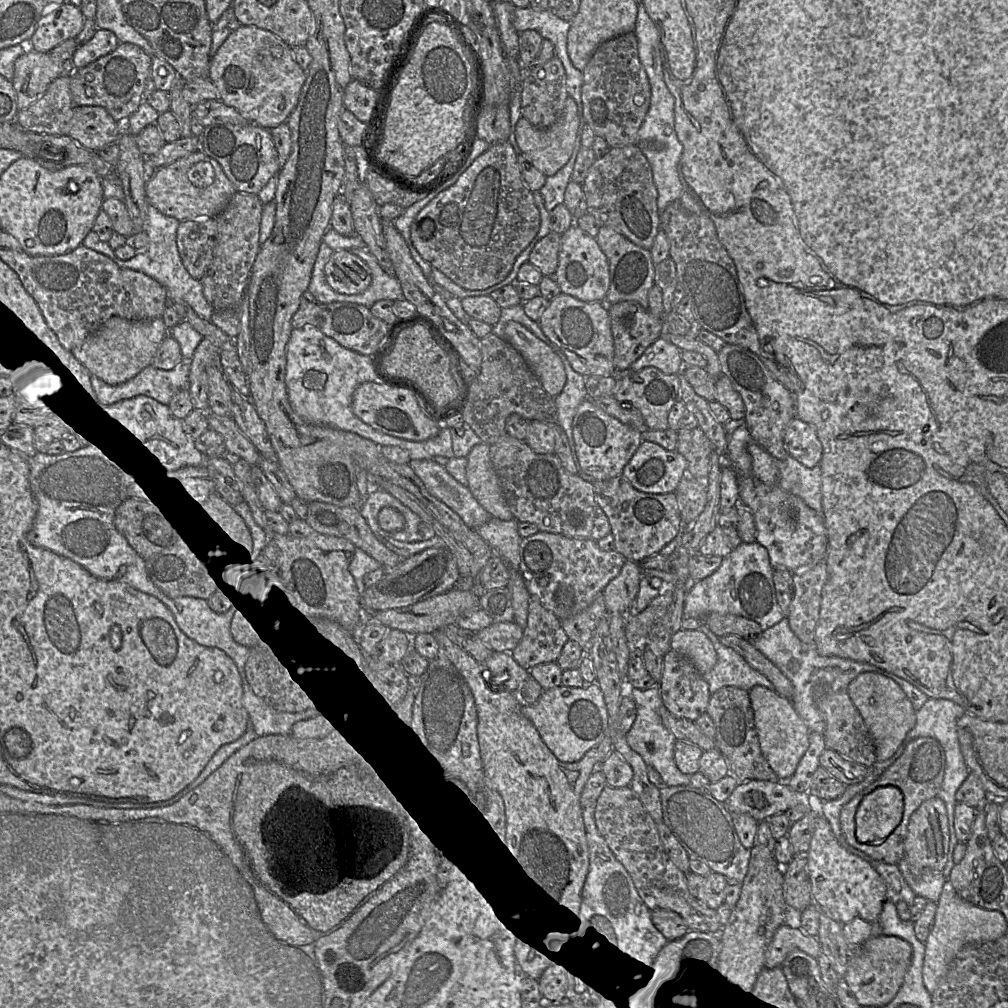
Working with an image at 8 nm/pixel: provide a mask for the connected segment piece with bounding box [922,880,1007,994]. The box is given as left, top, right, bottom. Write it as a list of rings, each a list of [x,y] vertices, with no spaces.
[[[947,880],[937,902],[933,928],[924,943],[922,977],[927,991],[932,994],[936,990],[940,980],[948,972],[951,962],[964,945],[971,942],[994,941],[1004,935],[1006,929],[1007,922],[1002,913],[983,909],[963,900]]]

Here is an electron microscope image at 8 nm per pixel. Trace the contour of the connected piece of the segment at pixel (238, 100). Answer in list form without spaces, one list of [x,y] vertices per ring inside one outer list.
[[[241,25],[232,31],[211,59],[209,78],[220,93],[220,100],[235,108],[249,123],[272,129],[286,122],[296,107],[306,72],[293,57],[292,48],[274,33],[254,25]]]

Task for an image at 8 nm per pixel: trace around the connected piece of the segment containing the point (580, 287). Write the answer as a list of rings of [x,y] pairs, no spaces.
[[[575,223],[561,234],[558,264],[553,275],[561,293],[571,295],[584,302],[603,302],[608,292],[610,275],[605,254],[596,239],[580,229]]]

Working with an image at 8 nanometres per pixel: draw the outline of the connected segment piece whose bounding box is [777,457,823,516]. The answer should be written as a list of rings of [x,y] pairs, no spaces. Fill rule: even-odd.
[[[792,457],[777,461],[777,485],[801,498],[810,508],[822,516],[821,469],[817,465],[807,468]]]

